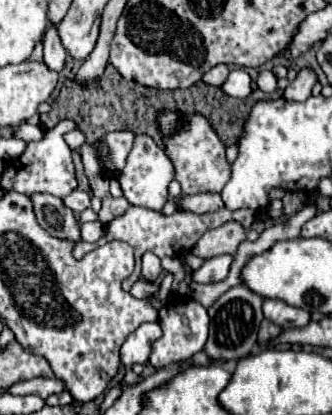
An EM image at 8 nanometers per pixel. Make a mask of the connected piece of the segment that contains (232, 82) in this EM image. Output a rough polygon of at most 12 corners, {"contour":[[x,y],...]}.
{"contour":[[233,69],[221,89],[229,97],[247,97],[251,77]]}

